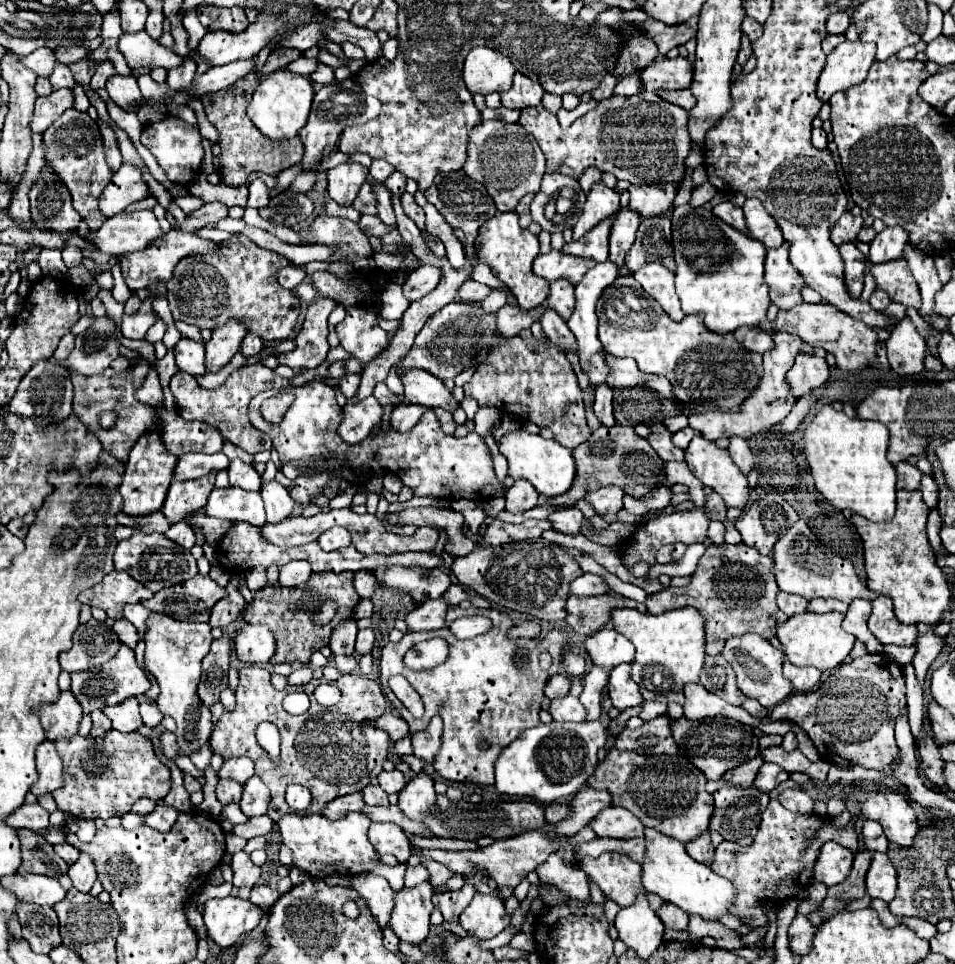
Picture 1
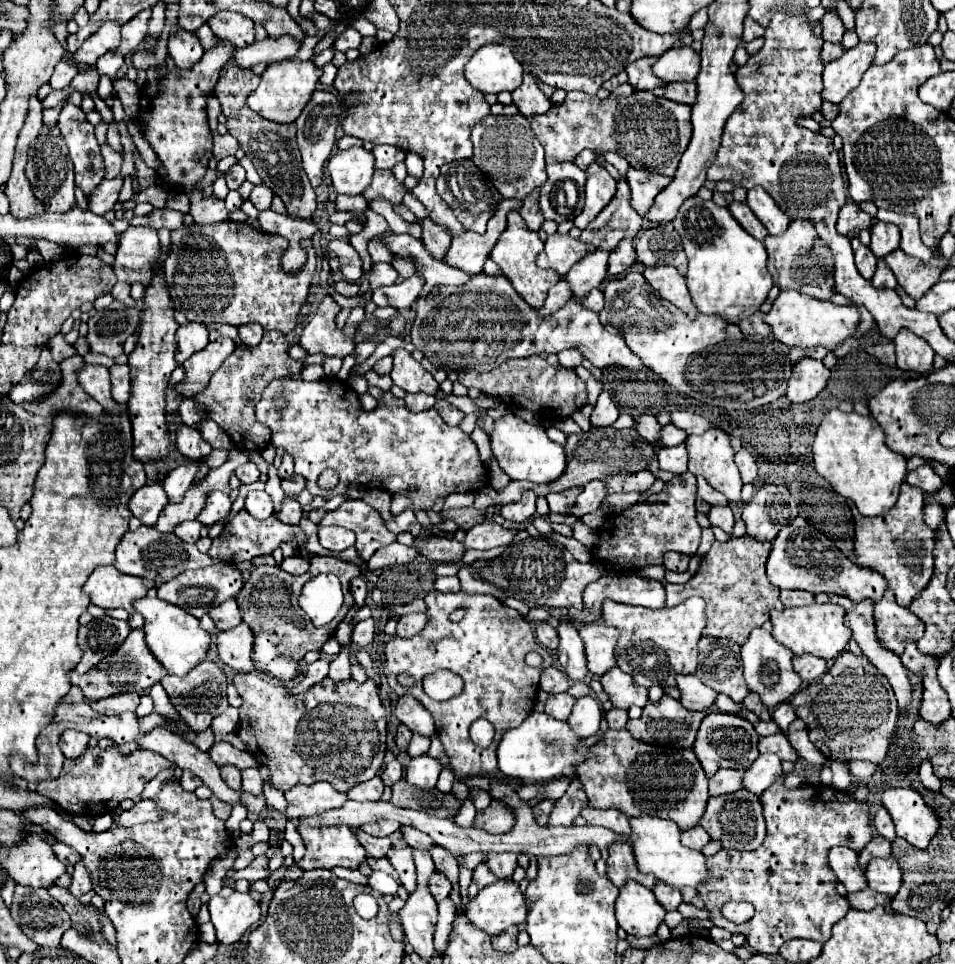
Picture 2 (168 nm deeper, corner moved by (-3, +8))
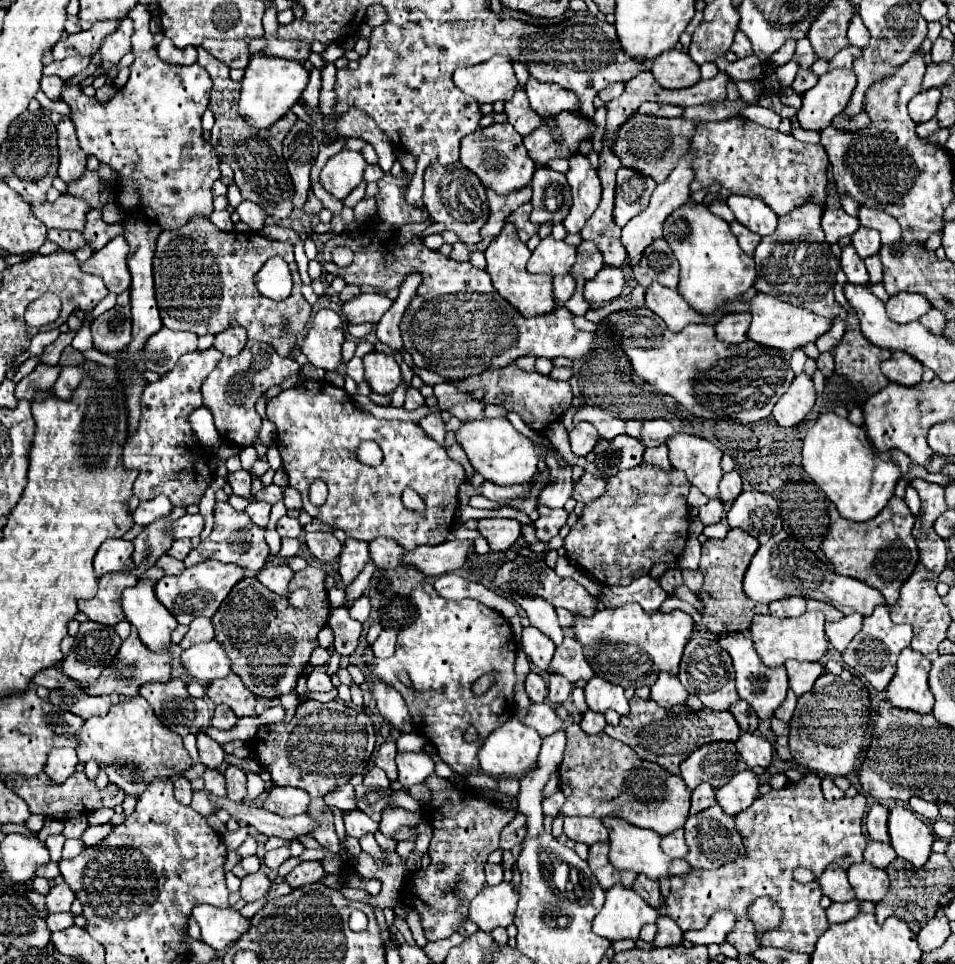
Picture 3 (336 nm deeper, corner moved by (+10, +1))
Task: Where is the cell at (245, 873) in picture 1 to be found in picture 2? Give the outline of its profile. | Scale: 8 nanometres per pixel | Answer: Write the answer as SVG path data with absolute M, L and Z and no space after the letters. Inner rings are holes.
M258 856L252 860L252 864L244 870L238 870L234 872L234 880L240 880L240 878L246 878L248 882L256 882L256 880L266 880L270 876L268 872L268 858L266 856Z

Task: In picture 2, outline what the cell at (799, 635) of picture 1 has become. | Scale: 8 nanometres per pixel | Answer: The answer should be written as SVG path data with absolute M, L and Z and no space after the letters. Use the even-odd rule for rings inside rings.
M810 604L804 608L784 608L784 610L772 610L770 612L772 622L772 636L786 648L790 648L796 656L800 654L814 654L824 660L838 658L840 652L844 652L850 634L844 626L844 610L838 604Z

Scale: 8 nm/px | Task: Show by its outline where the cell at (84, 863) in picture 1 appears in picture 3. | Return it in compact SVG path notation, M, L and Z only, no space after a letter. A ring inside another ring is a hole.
M65 881L53 885L51 891L47 893L47 909L49 909L49 913L69 911L73 901L75 901L75 893L71 893L71 889L69 889L69 885Z

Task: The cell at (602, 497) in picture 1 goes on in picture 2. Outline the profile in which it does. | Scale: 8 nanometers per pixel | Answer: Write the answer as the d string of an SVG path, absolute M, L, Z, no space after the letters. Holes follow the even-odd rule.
M600 480L588 482L588 486L584 486L582 494L576 498L576 504L568 510L568 514L580 518L592 510L598 510L604 496L606 496L606 486Z

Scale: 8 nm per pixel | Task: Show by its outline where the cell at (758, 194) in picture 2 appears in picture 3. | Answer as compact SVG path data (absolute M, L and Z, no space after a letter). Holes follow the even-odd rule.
M731 195L727 199L729 209L735 213L735 219L743 223L753 233L765 237L777 229L777 215L761 201L745 195Z

